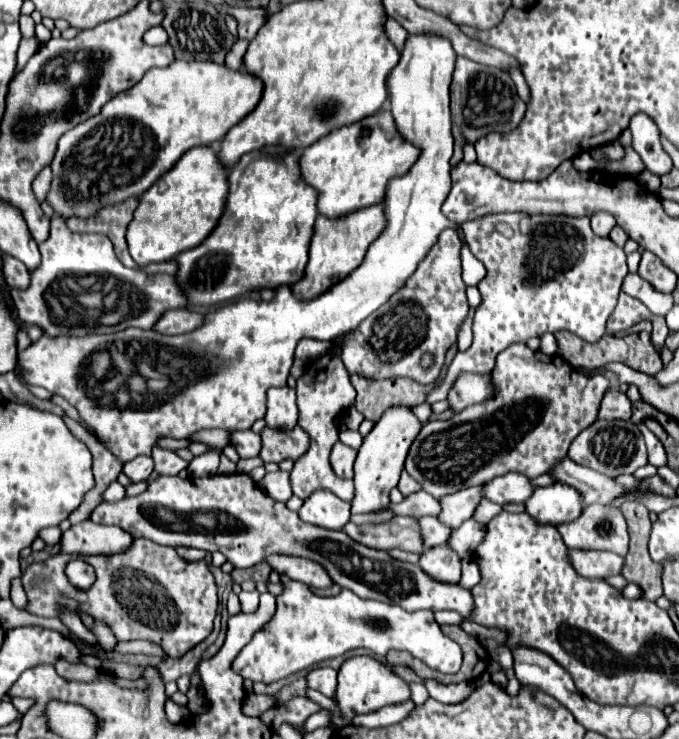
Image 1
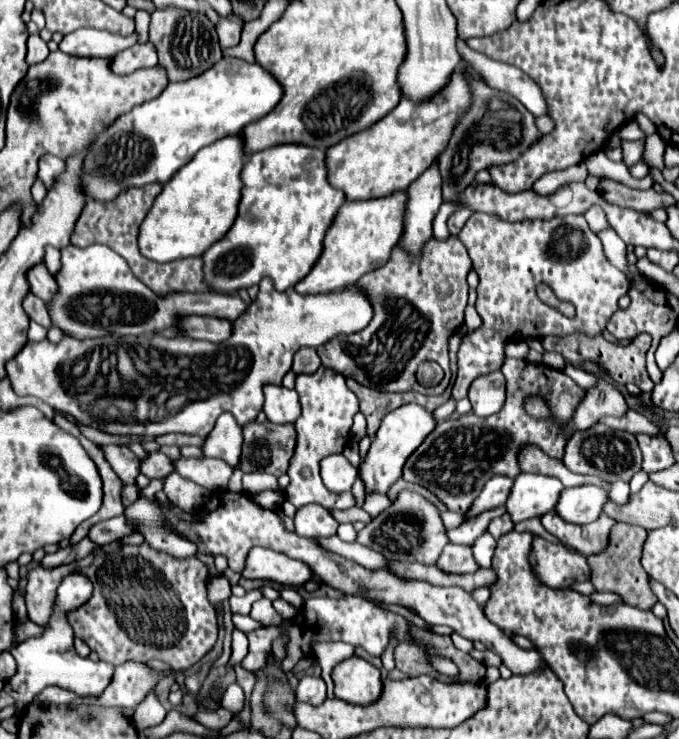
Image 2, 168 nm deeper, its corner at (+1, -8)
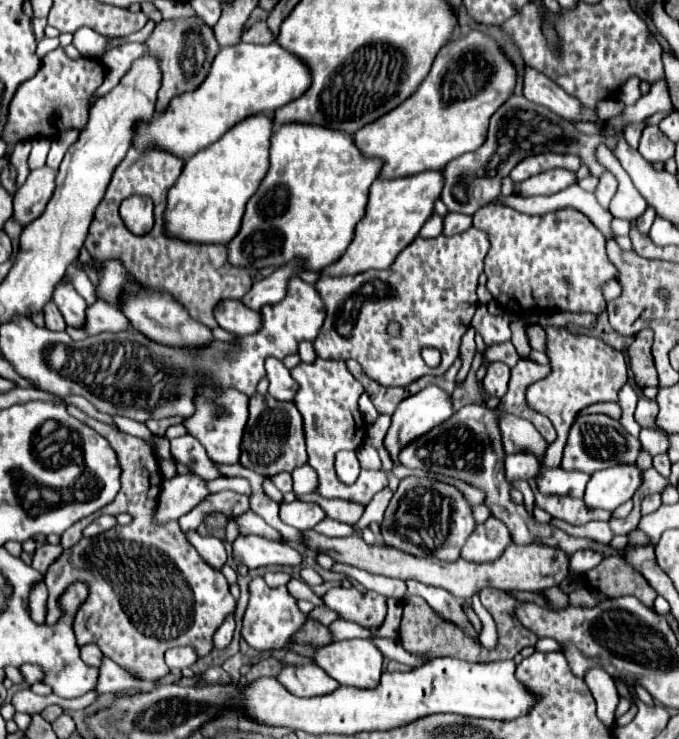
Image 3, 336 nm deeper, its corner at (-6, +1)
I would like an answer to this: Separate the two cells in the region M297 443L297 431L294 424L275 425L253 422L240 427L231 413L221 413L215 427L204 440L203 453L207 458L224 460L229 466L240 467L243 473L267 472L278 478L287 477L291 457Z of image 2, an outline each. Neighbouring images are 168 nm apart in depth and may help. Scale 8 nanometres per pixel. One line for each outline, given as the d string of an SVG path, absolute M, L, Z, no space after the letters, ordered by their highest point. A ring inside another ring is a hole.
M221 413L202 449L207 458L221 459L229 466L240 467L243 441L242 427L235 417L231 413Z
M253 422L242 427L244 436L240 469L243 473L267 472L278 478L287 477L297 443L294 424L275 425Z

